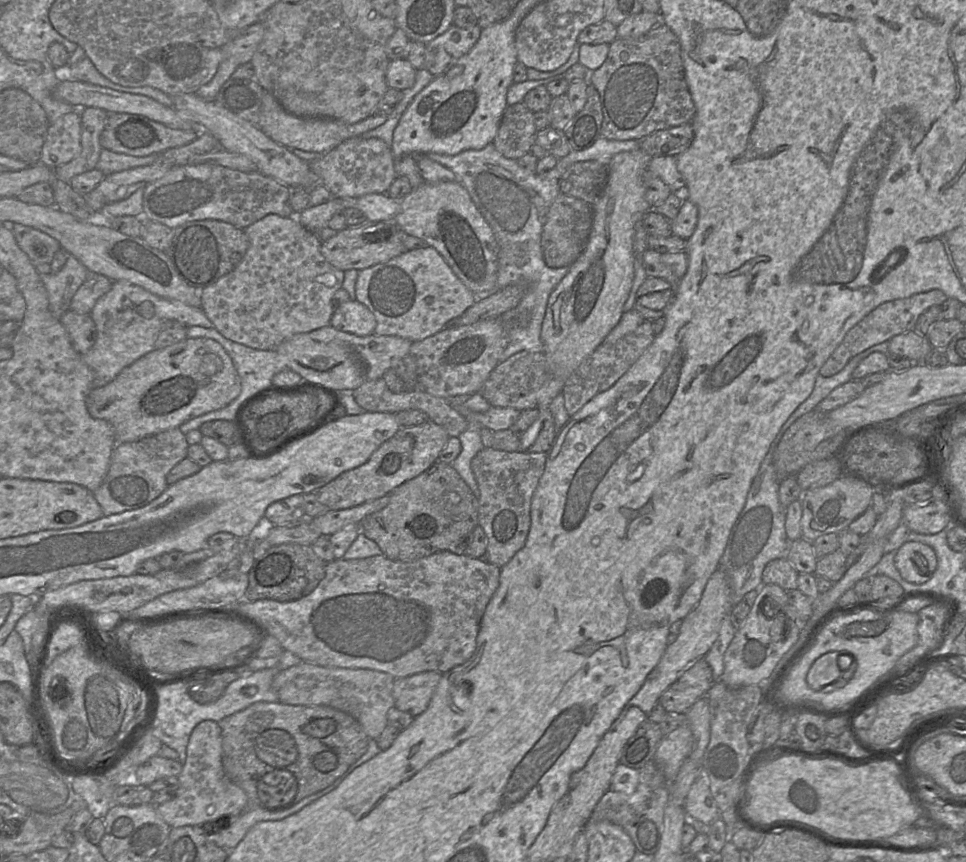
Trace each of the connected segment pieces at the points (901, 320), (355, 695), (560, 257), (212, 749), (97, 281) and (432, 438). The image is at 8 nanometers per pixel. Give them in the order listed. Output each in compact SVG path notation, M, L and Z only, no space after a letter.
M933 289L928 292L914 294L908 298L896 299L880 304L854 325L845 335L842 342L832 352L819 370L819 375L830 377L841 371L848 361L864 350L892 337L913 330L919 316L934 305L941 305L948 297L944 292Z
M300 662L281 670L273 679L272 688L278 701L288 705L325 705L354 717L371 739L377 739L387 726L387 712L394 706L394 677L388 673L363 668L323 667Z
M560 193L550 206L541 236L546 264L551 268L570 267L584 251L593 224L593 208L587 202Z
M204 720L193 729L186 751L186 761L182 766L178 776L179 787L174 792L174 796L159 806L156 806L158 815L171 827L199 826L205 827L220 822L221 817L228 821L228 816L238 816L248 807L248 796L239 786L234 784L226 775L222 765L222 736L221 729L217 722Z
M90 273L72 298L70 310L77 314L90 314L97 300L112 288L113 281L106 276Z
M431 420L417 426L401 427L370 456L366 463L343 472L313 493L329 510L347 509L390 495L395 488L417 477L437 462L449 438L446 430Z

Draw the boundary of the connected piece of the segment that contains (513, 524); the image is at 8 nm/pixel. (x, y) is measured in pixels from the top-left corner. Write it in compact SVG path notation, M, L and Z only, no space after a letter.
M483 448L471 462L479 487L478 525L487 536L484 559L500 568L525 545L531 526L531 501L544 472L546 452L506 452Z

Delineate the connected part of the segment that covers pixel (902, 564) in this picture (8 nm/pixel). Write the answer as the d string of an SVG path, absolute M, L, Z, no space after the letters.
M909 541L896 551L894 564L904 580L922 584L927 582L936 570L937 557L930 546Z

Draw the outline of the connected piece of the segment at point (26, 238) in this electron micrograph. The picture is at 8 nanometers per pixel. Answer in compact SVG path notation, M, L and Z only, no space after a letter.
M22 224L10 227L17 244L35 266L51 264L54 255L62 249L58 240L33 227Z

